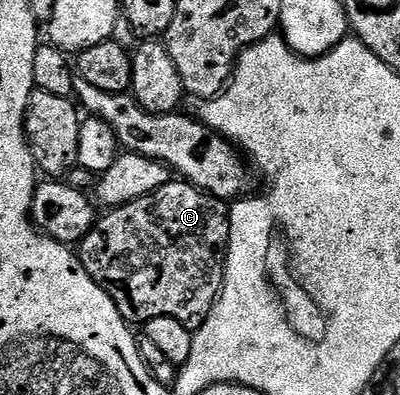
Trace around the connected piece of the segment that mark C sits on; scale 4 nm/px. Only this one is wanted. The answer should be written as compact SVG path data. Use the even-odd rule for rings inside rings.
M183 181L167 183L162 185L162 189L150 193L146 197L111 208L104 213L108 215L101 214L96 220L96 226L78 244L80 263L86 269L86 273L90 273L93 281L114 301L118 313L122 313L122 317L129 325L143 325L154 321L154 317L174 317L174 321L182 321L182 325L193 329L198 328L206 321L206 317L212 311L212 306L220 298L220 288L224 286L224 261L228 254L228 238L230 237L229 210L229 204L225 200L207 195L205 191L198 190L192 183Z

